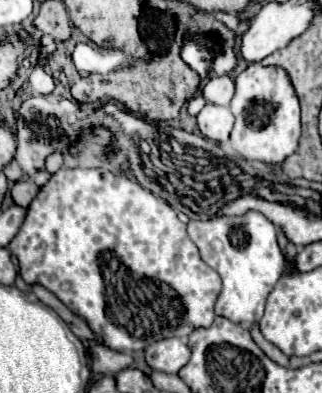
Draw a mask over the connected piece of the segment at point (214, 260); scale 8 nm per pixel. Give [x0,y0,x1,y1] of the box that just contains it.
[187,212,285,324]

